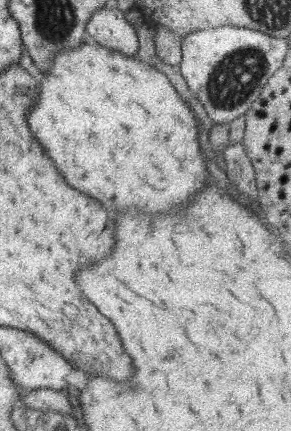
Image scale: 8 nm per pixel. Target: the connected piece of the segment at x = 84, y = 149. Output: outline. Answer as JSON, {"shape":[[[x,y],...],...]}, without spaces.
{"shape":[[[94,41],[82,42],[75,48],[63,49],[60,50],[60,53],[55,53],[50,69],[47,73],[43,73],[43,78],[37,87],[39,88],[39,102],[33,106],[33,110],[27,116],[31,132],[35,134],[39,144],[45,148],[45,152],[51,156],[51,160],[57,164],[57,168],[61,170],[65,180],[71,186],[75,186],[77,190],[83,190],[91,198],[97,198],[99,202],[103,202],[103,206],[109,212],[117,212],[117,210],[125,210],[125,208],[133,208],[137,212],[145,212],[145,208],[147,208],[147,212],[167,212],[171,208],[181,210],[183,204],[205,186],[205,180],[209,174],[207,174],[205,160],[203,160],[201,148],[199,148],[200,122],[193,116],[193,110],[185,105],[173,84],[167,80],[167,76],[161,74],[159,70],[155,70],[151,64],[127,58],[124,54]]]}

